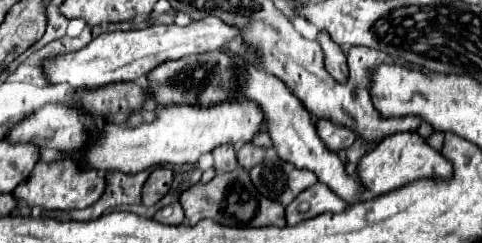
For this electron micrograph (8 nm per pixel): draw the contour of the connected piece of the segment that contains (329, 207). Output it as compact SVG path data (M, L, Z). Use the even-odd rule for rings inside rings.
M315 183L313 187L299 193L291 205L285 207L287 225L297 225L299 221L317 217L321 213L341 213L345 211L347 203L339 199L333 191L329 191L323 183Z

